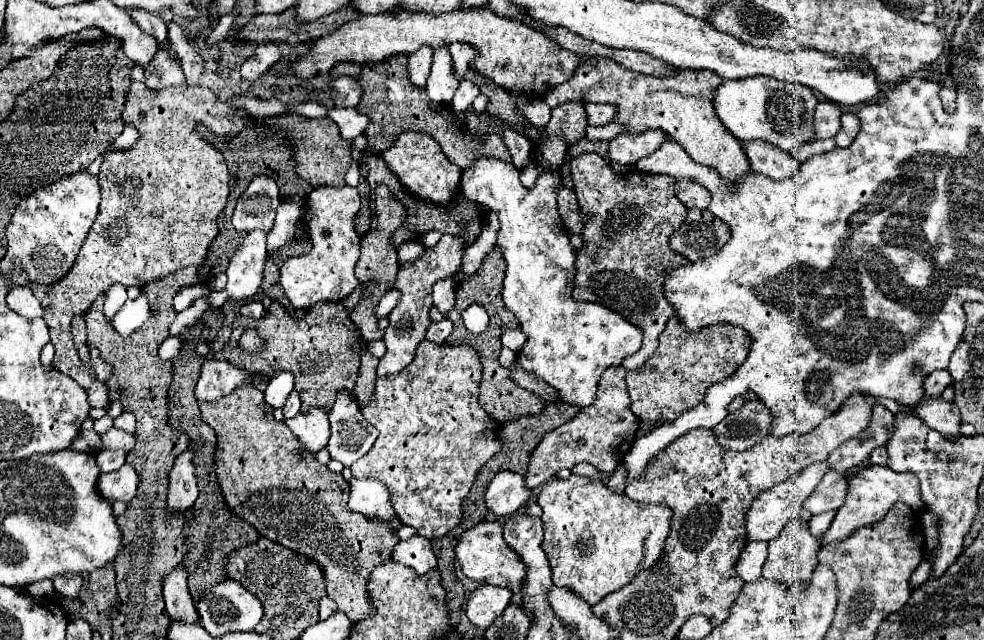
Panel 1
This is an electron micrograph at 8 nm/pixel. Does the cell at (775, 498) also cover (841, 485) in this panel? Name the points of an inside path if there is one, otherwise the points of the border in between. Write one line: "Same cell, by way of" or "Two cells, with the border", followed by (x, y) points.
Two cells, with the border (804, 508), (805, 500), (815, 491), (818, 483), (830, 469)

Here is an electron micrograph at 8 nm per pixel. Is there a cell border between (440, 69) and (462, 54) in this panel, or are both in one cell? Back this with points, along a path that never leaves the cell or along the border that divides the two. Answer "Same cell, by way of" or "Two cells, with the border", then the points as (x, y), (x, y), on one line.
Two cells, with the border (450, 45), (449, 50), (451, 56), (453, 57), (455, 76), (457, 76), (457, 78), (460, 81)

